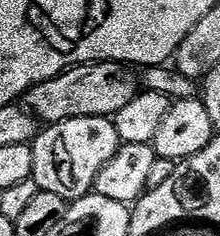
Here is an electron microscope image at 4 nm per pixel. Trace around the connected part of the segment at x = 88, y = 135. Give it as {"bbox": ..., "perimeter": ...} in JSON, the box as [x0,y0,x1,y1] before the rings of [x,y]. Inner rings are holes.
{"bbox":[30,117,121,201],"perimeter":[[[74,117],[73,119],[64,119],[60,123],[45,126],[40,134],[32,140],[30,146],[34,153],[34,169],[31,178],[38,184],[41,191],[55,193],[58,197],[69,201],[81,199],[93,194],[98,173],[102,173],[103,167],[110,162],[110,157],[114,157],[114,153],[118,153],[121,145],[118,129],[111,118]]]}

